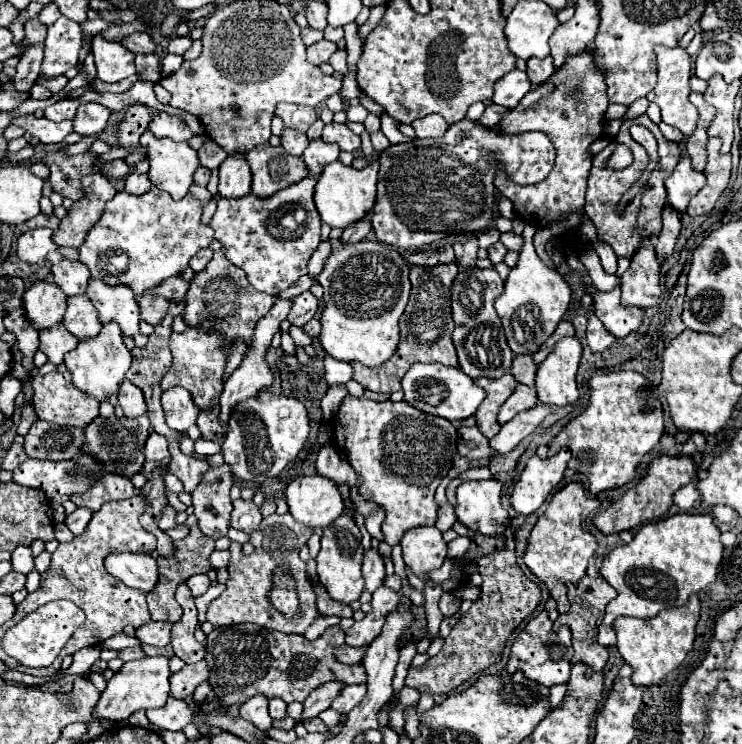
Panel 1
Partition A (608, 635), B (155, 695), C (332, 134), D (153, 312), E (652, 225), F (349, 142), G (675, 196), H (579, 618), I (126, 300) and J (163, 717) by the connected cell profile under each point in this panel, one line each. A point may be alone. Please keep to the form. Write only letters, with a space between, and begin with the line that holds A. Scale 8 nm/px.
A
B
C F
D
E
G
H
I
J

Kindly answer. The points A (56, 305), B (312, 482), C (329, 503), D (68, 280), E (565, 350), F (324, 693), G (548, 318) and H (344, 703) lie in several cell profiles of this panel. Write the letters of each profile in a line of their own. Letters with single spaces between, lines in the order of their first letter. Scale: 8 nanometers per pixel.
A
B C
D
E
F
G
H

